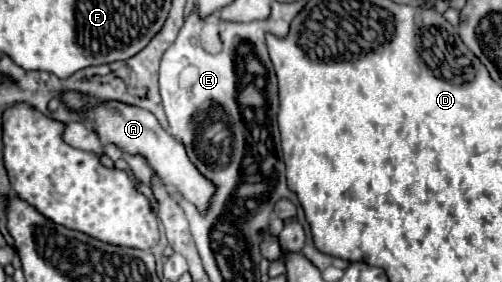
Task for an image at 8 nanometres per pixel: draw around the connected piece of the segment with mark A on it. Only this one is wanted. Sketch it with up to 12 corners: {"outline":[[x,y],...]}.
{"outline":[[97,105],[99,139],[145,157],[167,185],[207,209],[215,187],[145,109]]}

